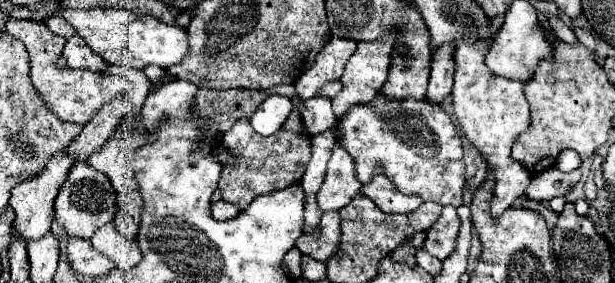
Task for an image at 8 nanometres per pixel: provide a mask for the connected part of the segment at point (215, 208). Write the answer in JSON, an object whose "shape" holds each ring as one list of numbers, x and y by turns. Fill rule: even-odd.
{"shape":[[218,200,216,204,212,204,212,216,216,220,230,220,230,218,236,218,238,214,240,214,240,210,226,200]]}

